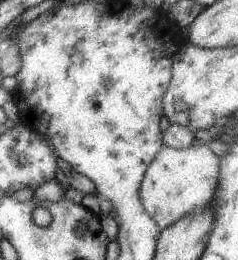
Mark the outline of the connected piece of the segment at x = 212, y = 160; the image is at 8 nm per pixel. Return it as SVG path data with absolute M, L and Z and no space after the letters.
M203 142L200 146L189 146L183 150L163 146L155 159L149 164L139 196L145 211L155 220L159 230L169 228L183 216L197 212L213 201L217 188L217 166L219 157L214 154L211 144Z

